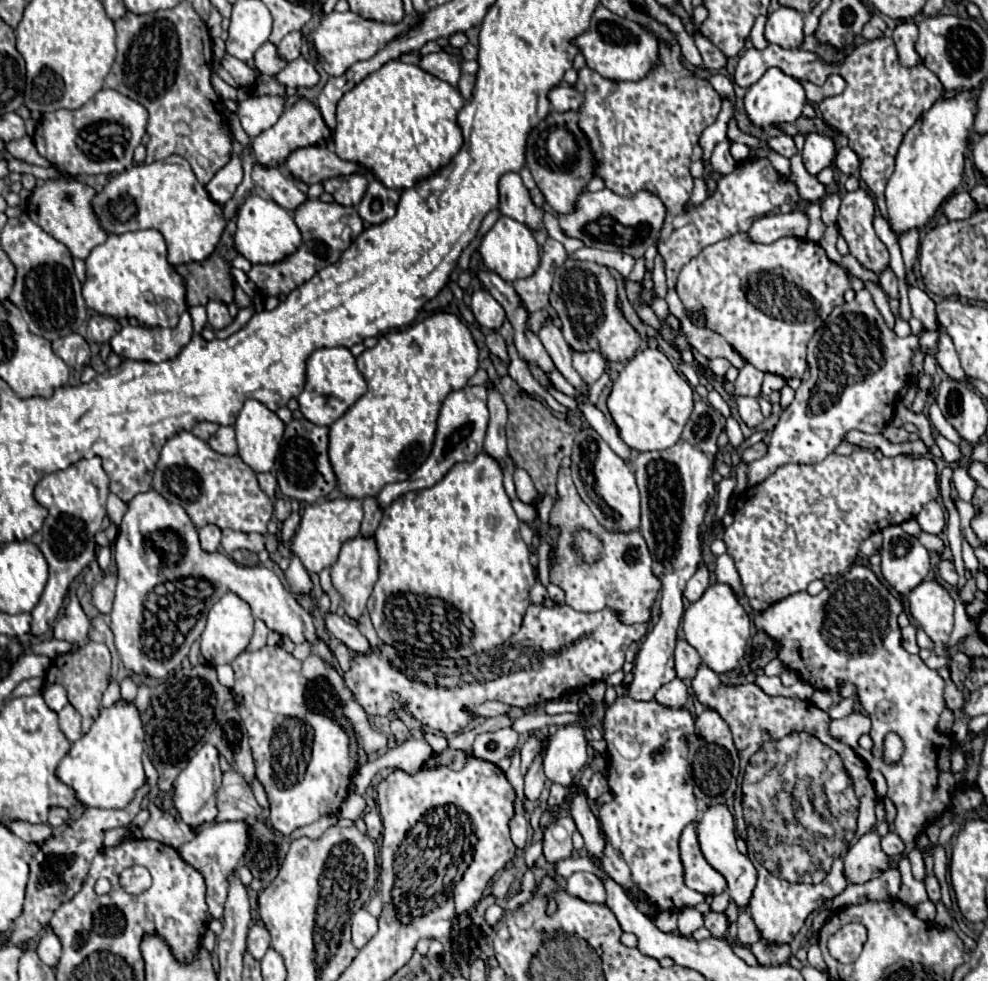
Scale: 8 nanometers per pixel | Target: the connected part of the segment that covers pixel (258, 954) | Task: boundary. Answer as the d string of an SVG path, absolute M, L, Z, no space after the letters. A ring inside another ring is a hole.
M254 925L248 931L248 939L246 939L246 951L254 957L254 959L262 959L264 953L270 947L270 935L266 931L264 925Z

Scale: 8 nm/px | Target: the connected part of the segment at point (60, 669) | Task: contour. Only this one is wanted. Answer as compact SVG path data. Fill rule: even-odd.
M90 641L84 647L76 647L74 651L56 657L46 673L46 683L50 683L50 685L60 683L68 691L70 705L82 715L82 731L88 733L94 719L100 713L100 701L110 683L110 651L108 651L108 647L104 643Z

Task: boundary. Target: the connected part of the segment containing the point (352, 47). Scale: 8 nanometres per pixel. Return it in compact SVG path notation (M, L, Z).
M332 11L330 15L324 15L320 19L320 23L310 33L304 35L304 39L310 43L322 69L328 75L342 75L350 65L354 65L356 61L362 61L362 59L370 59L370 55L374 55L374 51L378 51L378 47L382 47L382 43L388 43L390 39L394 39L394 35L400 35L402 31L406 31L406 27L412 27L414 23L418 23L418 17L410 17L410 15L406 15L406 19L402 23L388 25L388 23L362 19L360 15L356 15L352 11L346 11L346 13Z

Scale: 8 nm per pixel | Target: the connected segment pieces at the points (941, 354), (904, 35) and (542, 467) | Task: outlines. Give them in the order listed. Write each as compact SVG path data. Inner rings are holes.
M938 329L938 333L940 333L938 355L936 355L938 365L940 365L940 367L944 369L944 373L950 375L952 379L962 381L962 383L970 383L970 377L964 373L964 369L962 369L962 365L960 365L960 359L958 359L958 353L954 351L952 339L950 339L942 329Z
M908 21L908 23L900 23L896 29L894 29L894 35L892 35L894 43L896 43L896 51L898 51L898 57L900 57L900 63L904 67L916 67L922 63L920 55L916 53L916 39L918 39L918 27L914 21Z
M508 375L490 381L488 387L496 389L502 395L502 399L508 407L508 425L506 425L508 453L510 453L514 465L518 469L526 469L528 475L532 477L532 483L538 491L536 503L542 501L546 495L550 495L554 501L558 501L560 497L558 497L558 491L556 491L556 477L558 477L560 463L566 455L564 447L574 445L576 429L572 425L568 425L564 419L556 419L550 413L550 409L546 409L546 405L528 397L528 393L524 389L520 389L516 385L516 381L510 379Z

